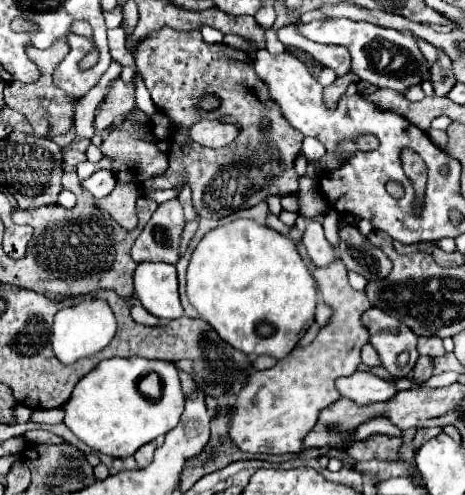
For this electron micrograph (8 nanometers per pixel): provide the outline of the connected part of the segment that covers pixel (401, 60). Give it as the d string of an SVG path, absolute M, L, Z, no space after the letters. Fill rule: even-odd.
M344 17L310 21L306 25L303 25L302 22L295 22L295 25L298 25L302 35L306 35L312 41L344 45L352 55L352 71L360 79L364 79L376 87L390 87L390 89L404 93L406 87L418 85L424 79L428 79L430 65L424 59L424 55L420 53L416 39L410 33L400 33L396 29L386 29L386 27L378 27L372 23L344 19Z

